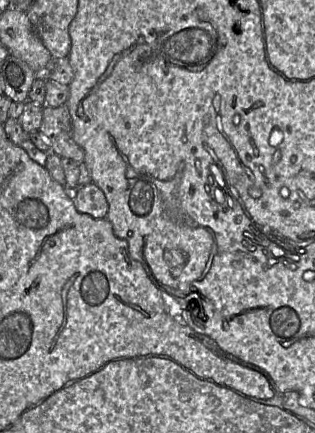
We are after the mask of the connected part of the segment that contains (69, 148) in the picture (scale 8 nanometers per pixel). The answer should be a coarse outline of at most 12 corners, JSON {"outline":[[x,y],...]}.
{"outline":[[66,105],[44,106],[39,131],[52,153],[76,163],[84,151],[73,138]]}

